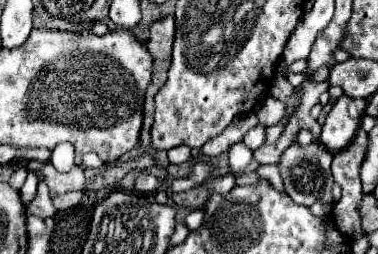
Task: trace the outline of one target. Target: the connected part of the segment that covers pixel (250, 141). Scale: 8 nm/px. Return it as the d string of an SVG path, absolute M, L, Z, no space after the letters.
M256 125L254 129L250 129L246 135L244 135L244 139L242 139L242 143L248 147L248 149L258 149L262 143L264 143L264 125Z

